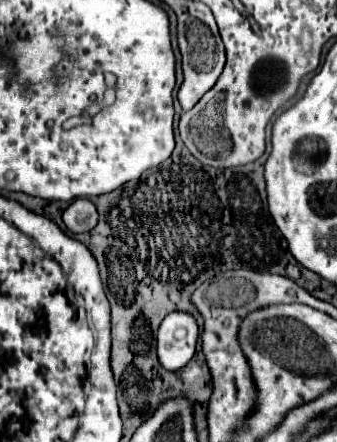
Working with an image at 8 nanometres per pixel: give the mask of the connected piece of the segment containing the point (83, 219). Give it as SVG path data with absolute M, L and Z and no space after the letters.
M75 199L63 213L63 223L71 233L87 233L97 223L97 209L89 199Z

